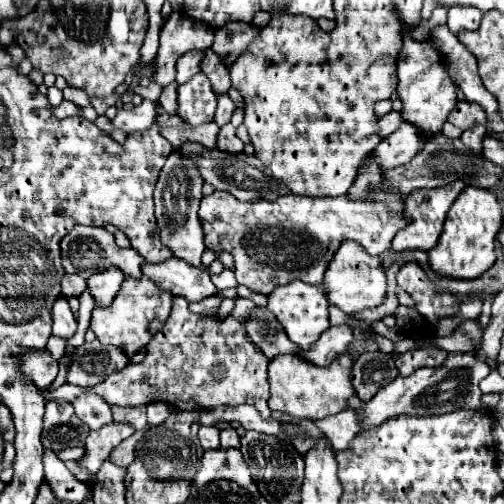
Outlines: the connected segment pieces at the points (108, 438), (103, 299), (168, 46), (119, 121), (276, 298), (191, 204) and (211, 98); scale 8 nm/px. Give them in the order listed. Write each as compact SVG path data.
M112 422L106 428L100 428L96 432L90 432L86 438L86 452L76 464L80 468L86 468L90 474L96 474L100 470L100 464L110 456L110 452L128 436L132 436L132 426L130 424L118 424Z
M106 268L104 272L96 272L94 276L90 276L88 286L92 296L96 298L96 304L108 306L114 300L122 280L124 280L124 272L120 272L120 268Z
M172 12L160 28L160 48L158 48L158 68L152 76L160 84L174 82L176 60L190 50L210 48L214 38L214 30L208 24L200 24L198 20L188 20L184 12Z
M144 100L140 106L122 108L114 118L114 126L120 128L124 134L148 130L158 118L158 106L160 106L158 102Z
M294 280L292 284L276 288L276 292L268 294L266 308L276 316L276 320L282 324L288 338L298 344L300 350L308 350L320 334L330 326L328 324L328 300L320 286L308 286L300 280Z
M174 150L162 172L160 172L160 180L156 182L156 190L154 190L154 208L156 208L156 226L160 228L160 240L164 240L164 244L168 244L168 248L172 250L174 256L186 260L188 264L209 272L208 267L200 262L202 252L206 250L204 246L204 232L200 226L200 218L198 218L198 204L202 198L202 178L196 170L196 166L186 160L180 158L180 154Z
M196 74L186 84L178 86L178 116L184 118L190 126L198 126L204 122L210 122L216 112L216 94L212 92L212 84L208 84L208 78L204 74Z

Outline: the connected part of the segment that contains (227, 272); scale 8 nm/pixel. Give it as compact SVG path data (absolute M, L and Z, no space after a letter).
M224 268L220 275L211 275L210 278L216 288L221 291L228 288L236 288L238 286L238 282L235 279L235 274L228 268Z

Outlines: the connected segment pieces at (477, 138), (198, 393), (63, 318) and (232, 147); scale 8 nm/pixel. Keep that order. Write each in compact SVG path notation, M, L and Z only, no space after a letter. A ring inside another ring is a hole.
M476 124L476 128L464 130L460 138L466 144L466 148L470 148L476 154L480 154L482 152L482 138L484 138L484 134L486 134L486 128L482 124Z
M174 296L172 300L172 312L164 328L148 342L146 356L138 364L128 364L124 372L110 374L104 382L96 384L96 388L80 388L72 384L62 384L56 392L42 392L44 398L54 400L68 400L72 402L82 392L96 392L100 398L104 398L110 406L146 406L150 402L168 402L170 406L178 410L202 410L202 408L214 408L214 406L238 406L238 404L252 404L260 416L270 418L272 410L268 408L268 358L260 348L254 348L248 332L246 322L248 314L254 312L256 304L248 298L236 298L234 310L226 318L218 316L200 316L190 312L188 300Z
M58 298L54 308L52 308L52 318L54 318L54 328L52 328L52 336L62 338L62 340L70 340L76 334L78 322L68 306L68 302L64 298Z
M224 124L220 128L220 134L218 134L218 148L224 150L224 152L232 152L232 154L238 154L242 152L244 144L242 140L236 136L236 128L232 124Z

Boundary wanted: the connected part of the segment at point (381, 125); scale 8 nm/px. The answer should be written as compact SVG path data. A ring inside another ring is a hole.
M388 112L386 116L382 116L380 120L378 120L378 134L382 136L382 138L386 138L388 134L392 134L396 128L398 128L398 124L400 122L404 122L402 118L400 118L400 112Z

